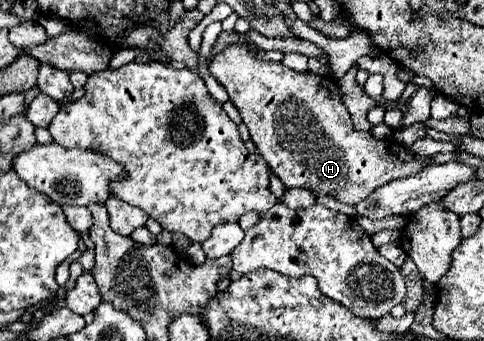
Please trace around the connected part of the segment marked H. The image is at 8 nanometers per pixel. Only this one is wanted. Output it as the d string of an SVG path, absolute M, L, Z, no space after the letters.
M228 44L222 52L214 54L210 72L230 94L230 100L250 130L250 138L256 144L258 154L268 162L268 168L284 182L286 188L308 188L314 194L328 194L344 204L358 204L382 184L416 174L426 166L426 158L414 156L398 142L376 140L370 132L354 130L350 114L340 100L338 84L330 76L296 72L286 68L282 62L258 60L244 44Z

